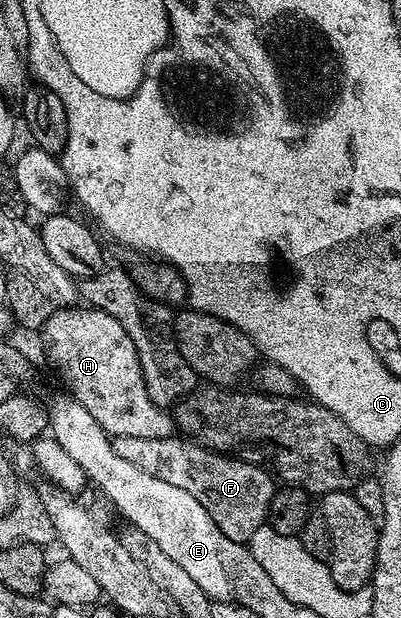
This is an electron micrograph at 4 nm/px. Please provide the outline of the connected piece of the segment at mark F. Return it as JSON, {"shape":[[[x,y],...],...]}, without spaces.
{"shape":[[[117,435],[111,442],[115,453],[123,460],[130,461],[154,478],[160,478],[190,493],[230,541],[247,544],[252,534],[259,527],[265,526],[274,482],[273,476],[268,476],[262,468],[244,459],[231,459],[231,454],[201,447],[187,437],[159,439]]]}

